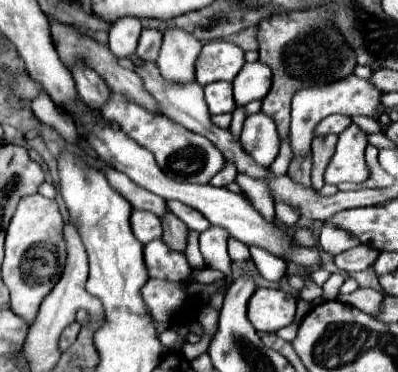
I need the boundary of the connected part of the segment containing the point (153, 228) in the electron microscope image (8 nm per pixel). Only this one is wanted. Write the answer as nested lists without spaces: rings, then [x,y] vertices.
[[[133,210],[131,212],[131,230],[135,238],[143,244],[161,238],[161,224],[153,212],[147,210]]]

